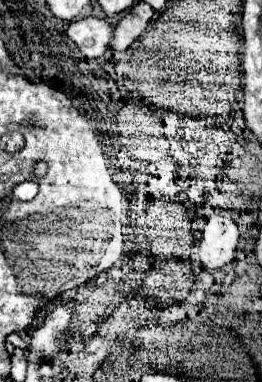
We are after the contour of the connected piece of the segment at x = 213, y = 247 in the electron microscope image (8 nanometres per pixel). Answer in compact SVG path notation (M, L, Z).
M221 214L211 216L207 220L207 226L203 228L199 242L199 258L203 266L215 270L235 260L239 238L239 226L231 218L225 218Z

